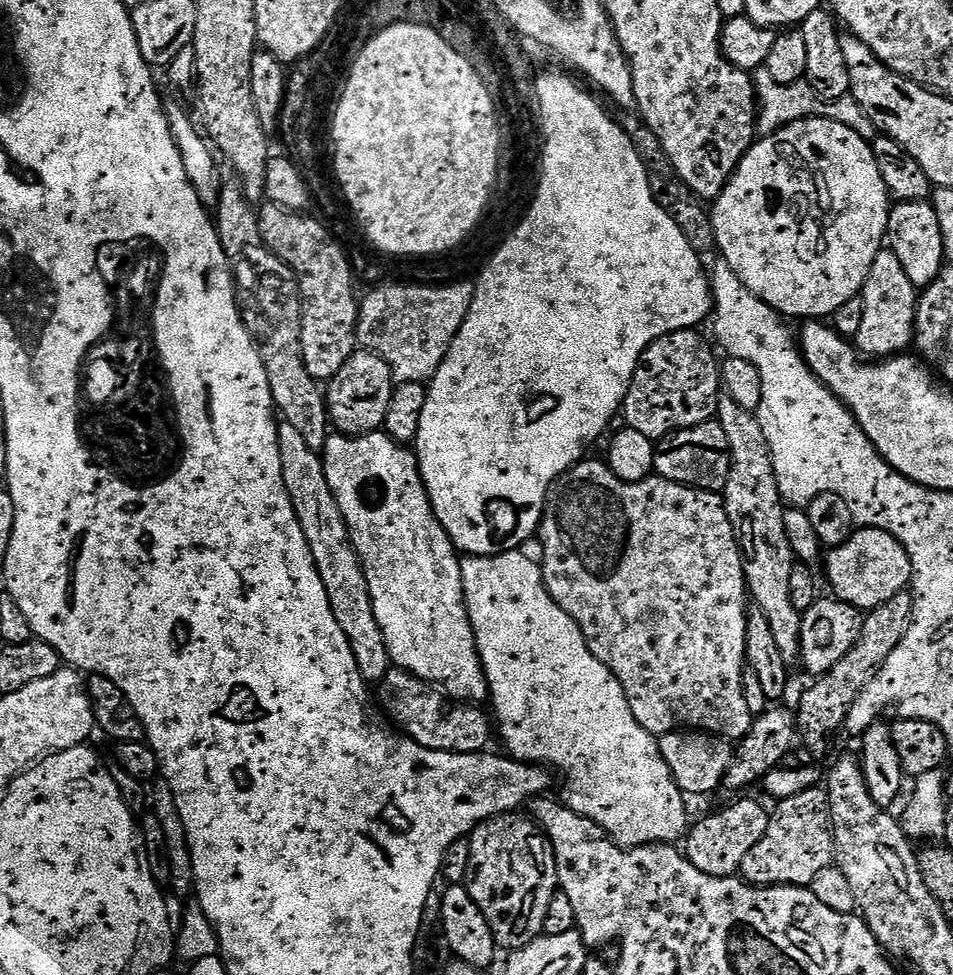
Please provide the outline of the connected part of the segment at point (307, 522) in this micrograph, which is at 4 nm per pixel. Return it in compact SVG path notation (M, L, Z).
M287 426L279 429L276 446L281 462L281 476L292 508L296 512L296 521L308 543L312 561L316 563L322 586L330 598L330 606L338 626L352 643L352 653L357 669L365 681L379 682L390 671L388 651L382 638L382 630L374 618L364 571L360 567L360 558L348 538L348 528L344 525L342 514L326 482L323 459L313 448L306 446L306 440L295 430Z

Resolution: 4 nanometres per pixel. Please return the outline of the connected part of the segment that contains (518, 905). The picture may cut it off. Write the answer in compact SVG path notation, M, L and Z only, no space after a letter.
M520 814L493 816L483 824L476 825L466 840L468 846L468 868L465 870L464 881L478 910L486 918L501 949L515 950L526 947L531 940L543 933L546 906L550 906L554 893L557 891L556 861L550 855L550 845L543 832L531 819L523 820Z

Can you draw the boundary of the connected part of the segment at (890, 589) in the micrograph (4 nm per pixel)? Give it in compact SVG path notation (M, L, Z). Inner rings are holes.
M857 527L827 556L823 564L828 584L832 587L831 595L843 604L861 610L871 610L882 606L882 602L890 602L894 594L905 591L912 582L912 567L906 550L894 537L877 528Z

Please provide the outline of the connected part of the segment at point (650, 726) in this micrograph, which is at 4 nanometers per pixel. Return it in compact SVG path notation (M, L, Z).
M581 459L580 463L569 468L567 472L563 472L555 482L552 483L548 490L548 497L544 500L544 512L540 516L540 527L538 529L538 539L542 544L544 551L544 562L542 571L544 574L544 585L550 594L550 598L554 598L554 602L562 610L566 610L566 614L570 614L570 618L574 618L574 622L582 630L586 646L590 650L590 654L594 654L594 658L598 658L598 662L602 662L612 672L612 677L622 686L622 690L626 694L626 702L630 706L630 714L634 714L634 718L638 722L638 726L642 726L642 730L646 730L654 737L662 737L668 732L679 732L681 730L691 730L694 732L707 732L710 736L718 736L721 740L729 742L739 742L743 740L744 735L750 730L754 719L754 712L748 709L748 700L744 697L744 680L746 684L746 665L744 662L744 647L746 646L746 622L748 621L746 607L744 608L744 600L746 604L746 585L744 583L744 558L740 554L740 548L736 544L736 535L730 526L730 518L724 509L724 501L717 493L705 492L702 488L690 488L687 484L676 484L672 480L663 480L658 475L651 475L646 480L639 480L633 484L627 484L617 478L608 468L607 463L596 460Z

